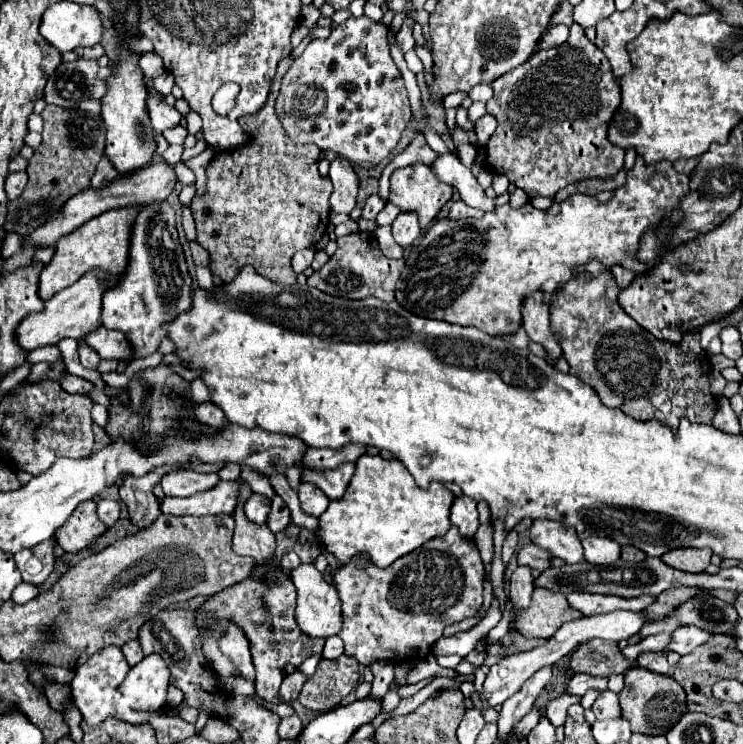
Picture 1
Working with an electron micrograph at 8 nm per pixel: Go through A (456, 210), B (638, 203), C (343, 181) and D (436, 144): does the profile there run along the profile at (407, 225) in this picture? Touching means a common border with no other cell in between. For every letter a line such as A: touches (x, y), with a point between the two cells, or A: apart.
A: apart
B: touches (419, 239)
C: apart
D: apart

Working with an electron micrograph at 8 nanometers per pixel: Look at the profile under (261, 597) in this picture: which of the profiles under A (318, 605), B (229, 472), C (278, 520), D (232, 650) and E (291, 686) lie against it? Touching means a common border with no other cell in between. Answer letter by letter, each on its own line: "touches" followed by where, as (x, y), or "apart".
A: touches (294, 612)
B: apart
C: apart
D: touches (247, 640)
E: touches (279, 689)

